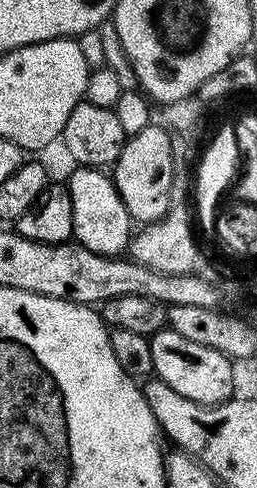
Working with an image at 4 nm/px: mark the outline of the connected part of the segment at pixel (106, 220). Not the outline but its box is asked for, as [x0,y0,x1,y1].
[66,166,134,256]

